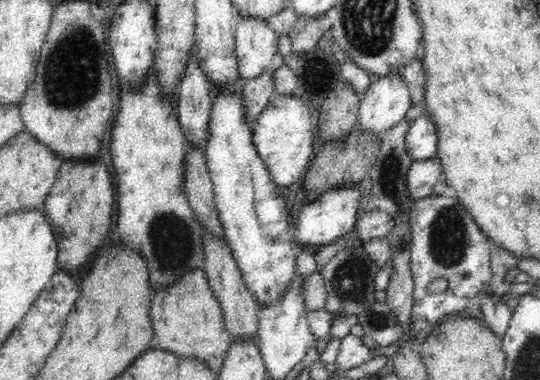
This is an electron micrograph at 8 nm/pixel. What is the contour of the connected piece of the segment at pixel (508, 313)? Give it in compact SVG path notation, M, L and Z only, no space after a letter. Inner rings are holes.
M489 289L480 292L476 299L483 312L483 325L502 339L509 328L513 311L509 309L505 301L505 295L495 296L489 294Z

